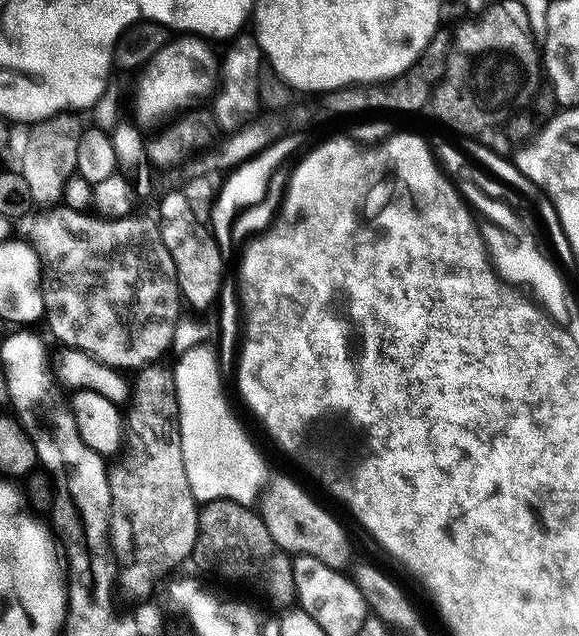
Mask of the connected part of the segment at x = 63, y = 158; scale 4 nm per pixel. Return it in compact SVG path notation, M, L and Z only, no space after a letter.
M74 114L54 115L30 128L31 136L23 147L21 173L31 183L33 199L39 205L55 205L64 198L65 184L76 174L78 142L81 141L84 124L74 119Z

